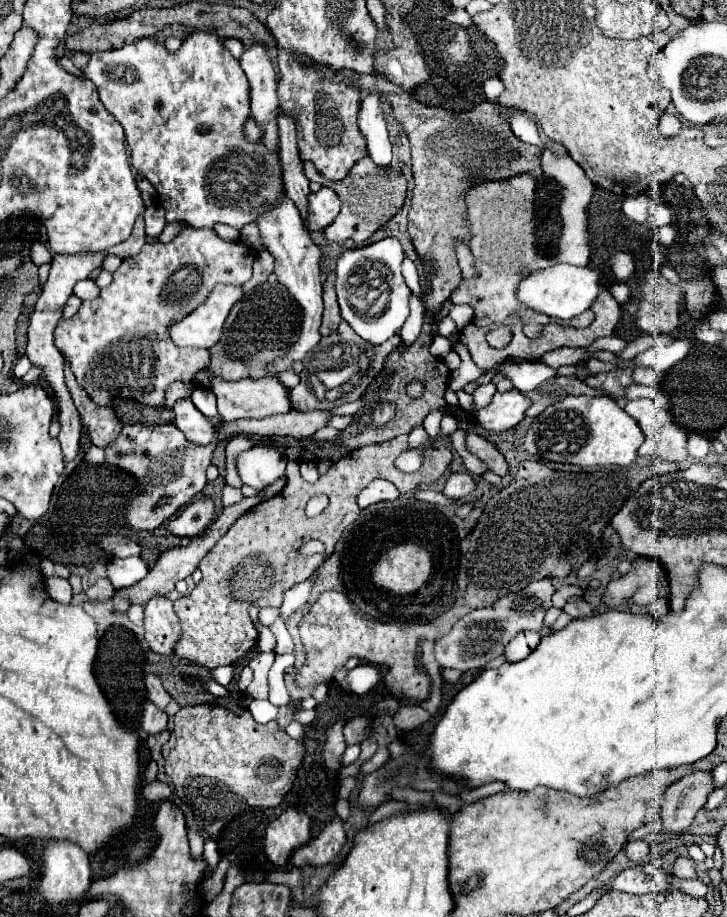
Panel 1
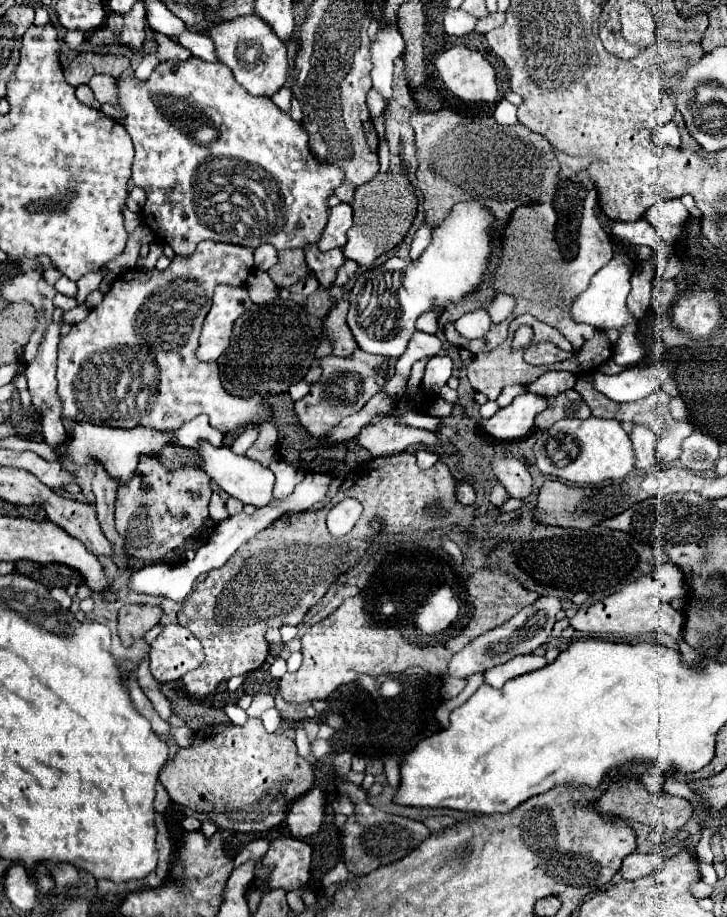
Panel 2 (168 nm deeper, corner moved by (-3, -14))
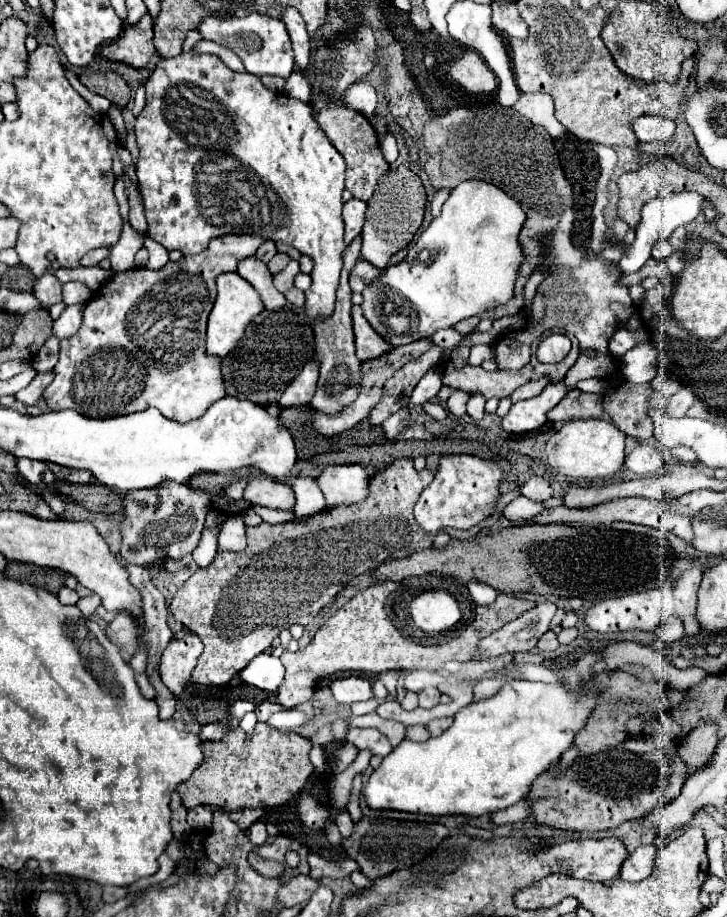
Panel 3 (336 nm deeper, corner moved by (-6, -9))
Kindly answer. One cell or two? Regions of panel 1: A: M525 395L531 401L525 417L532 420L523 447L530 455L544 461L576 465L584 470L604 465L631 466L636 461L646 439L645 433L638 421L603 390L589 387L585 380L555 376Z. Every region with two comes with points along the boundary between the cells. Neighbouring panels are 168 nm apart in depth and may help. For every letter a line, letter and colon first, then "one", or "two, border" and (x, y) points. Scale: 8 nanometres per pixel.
A: two, border (605, 395), (566, 394), (560, 400), (549, 404), (532, 419)

